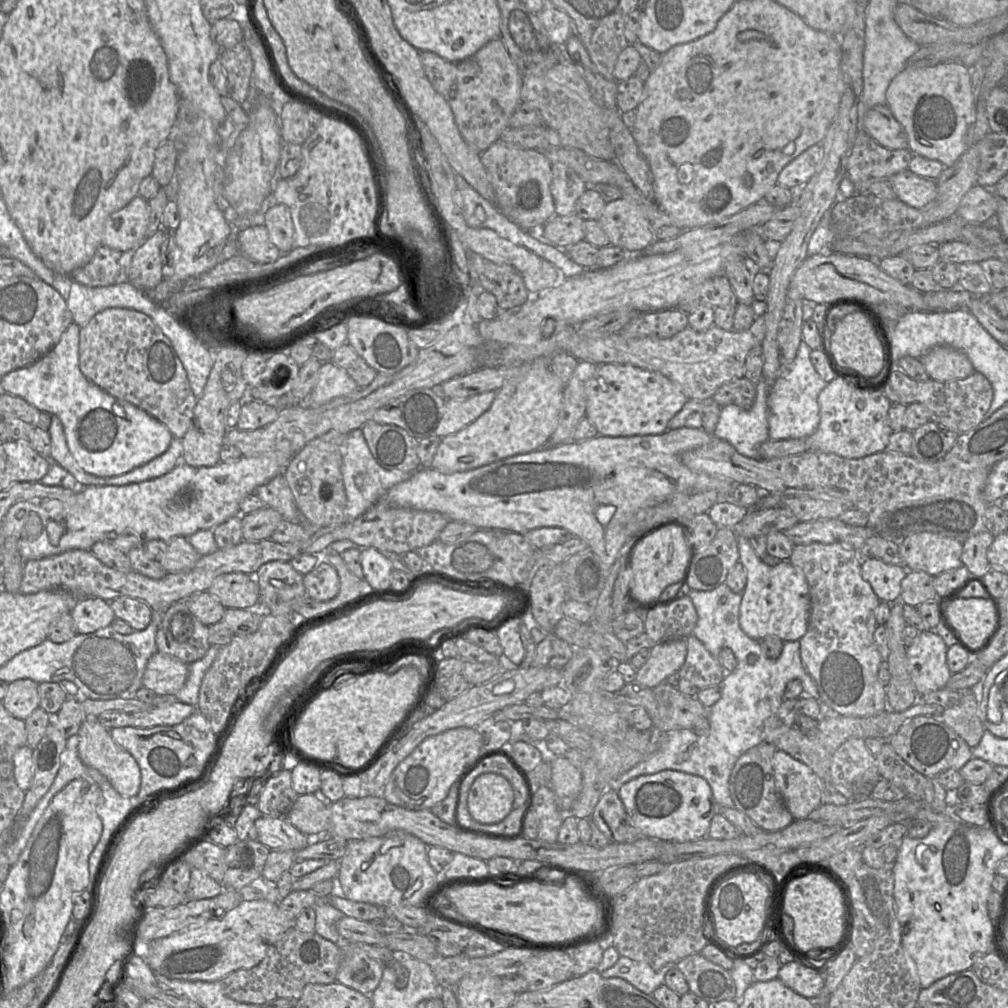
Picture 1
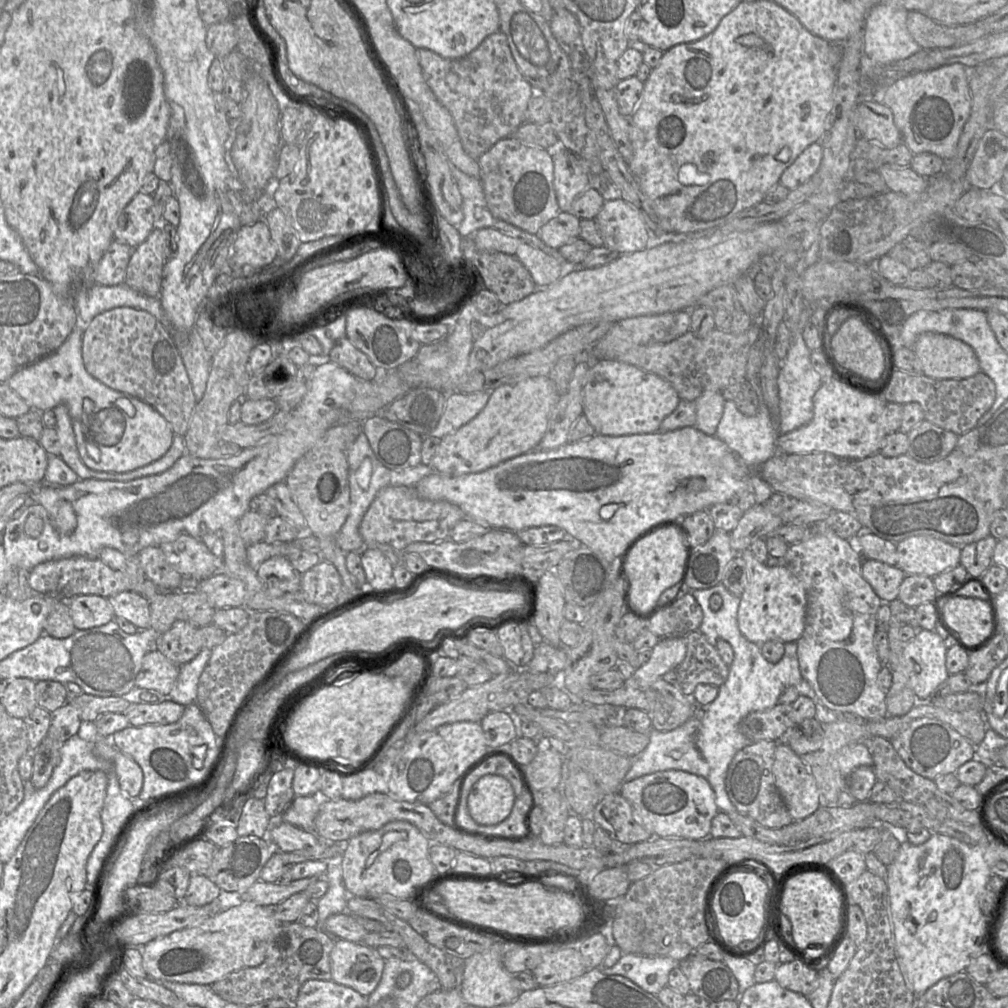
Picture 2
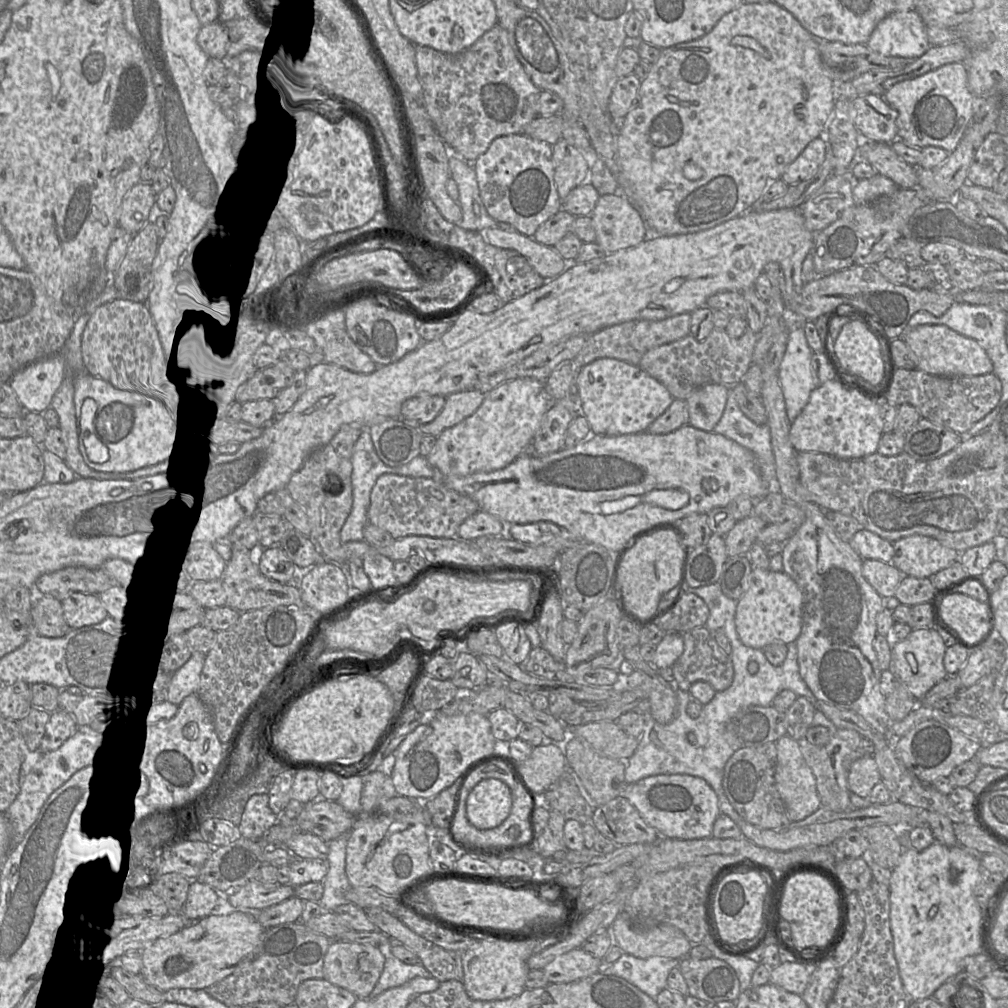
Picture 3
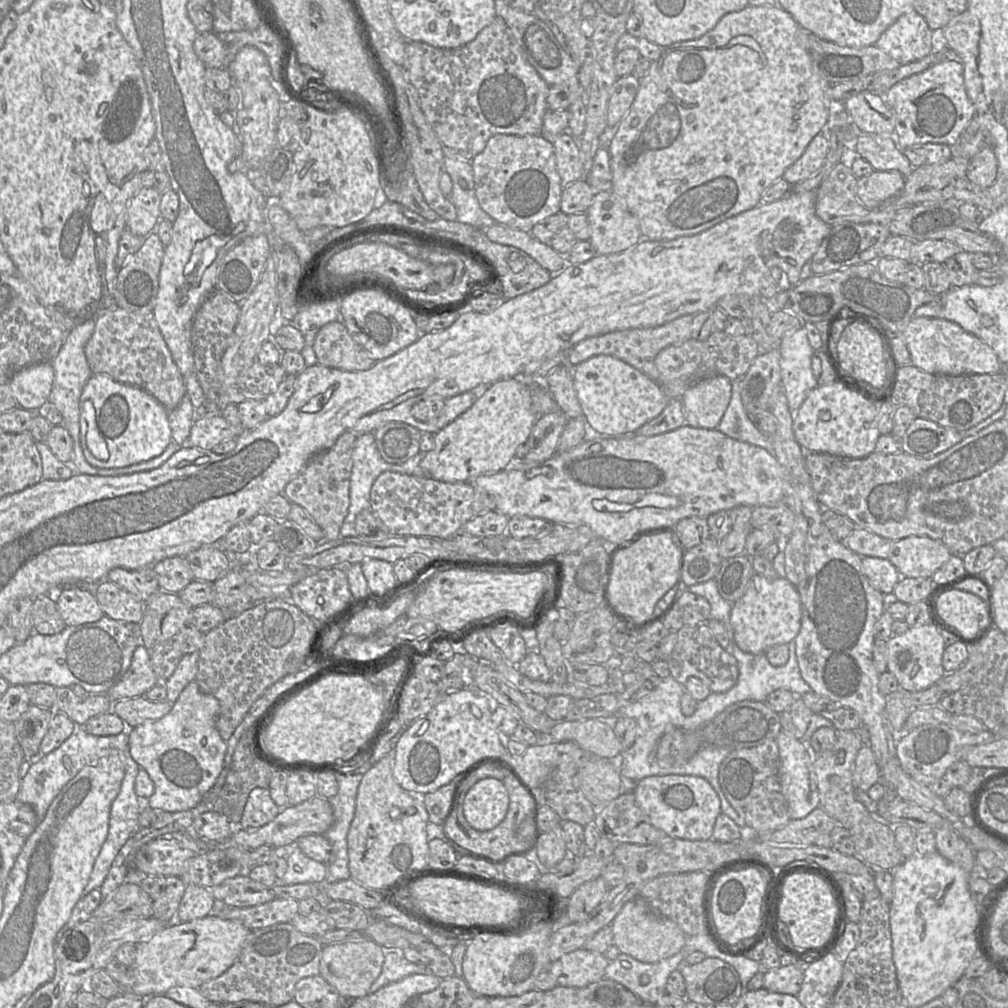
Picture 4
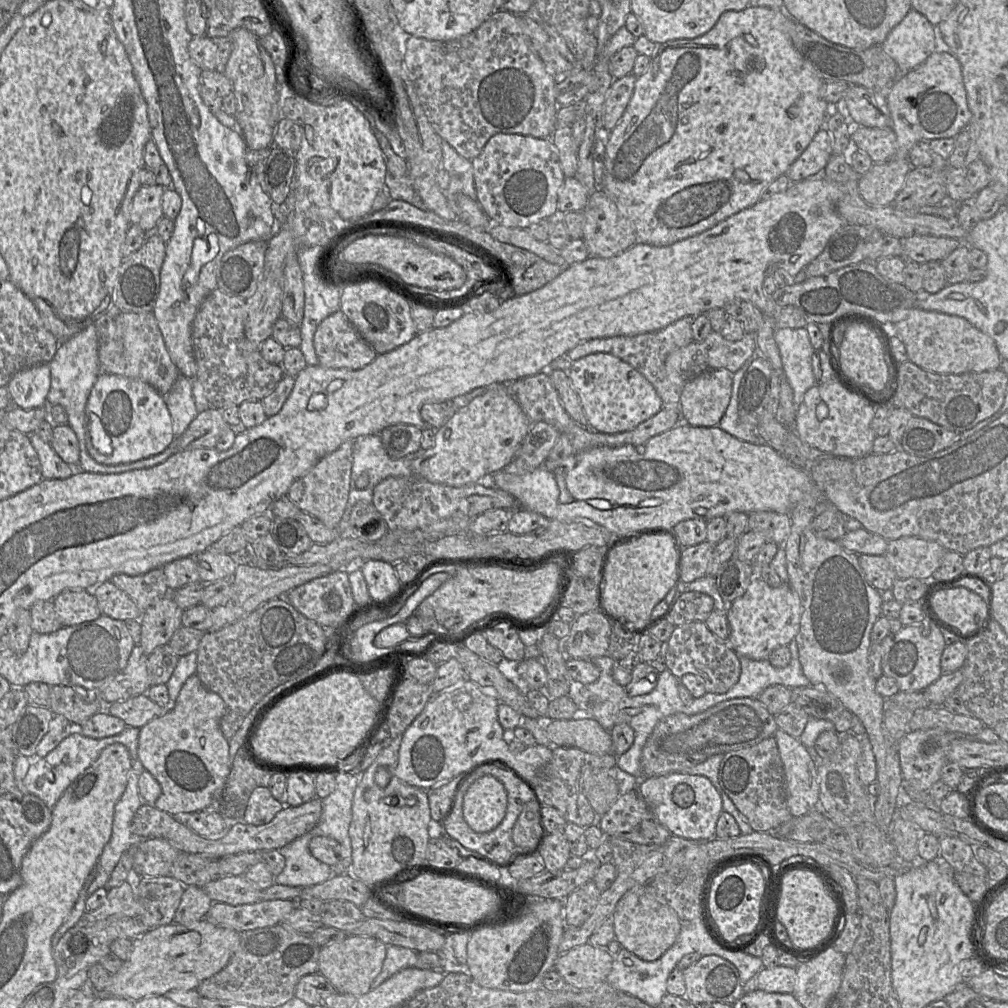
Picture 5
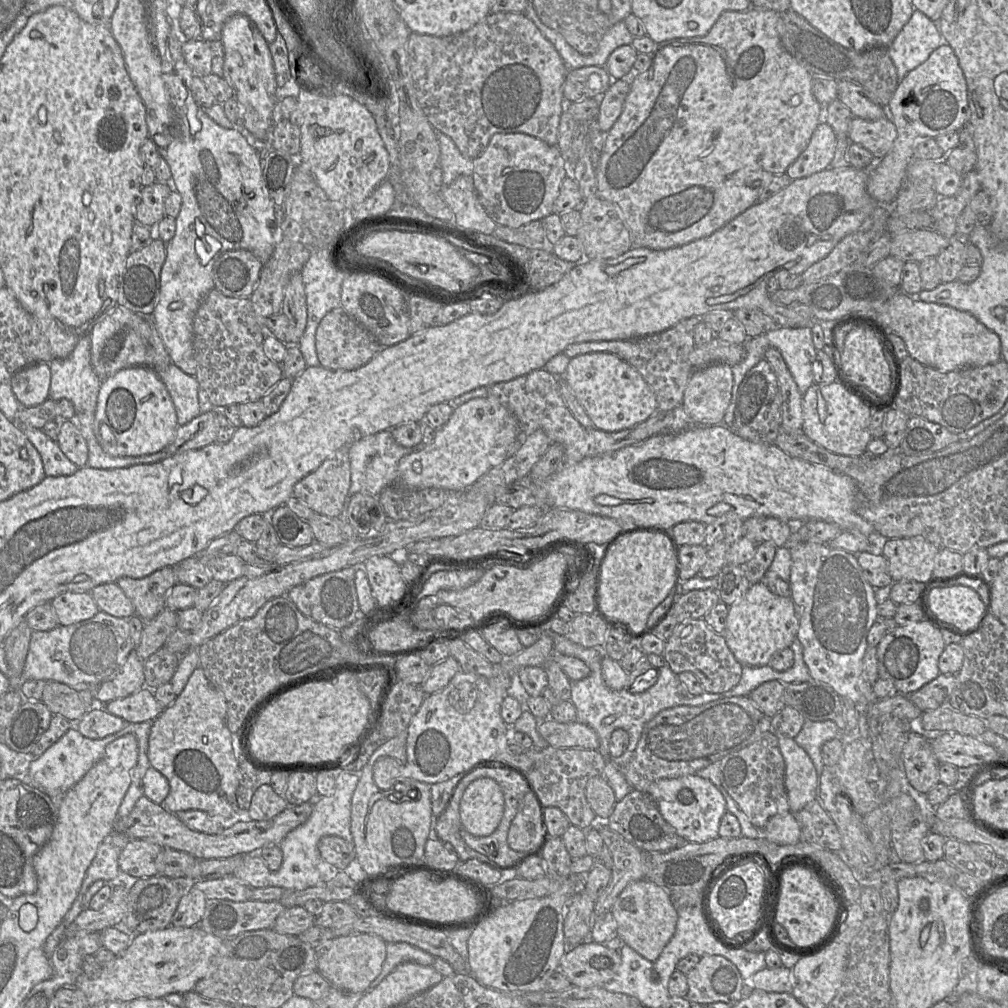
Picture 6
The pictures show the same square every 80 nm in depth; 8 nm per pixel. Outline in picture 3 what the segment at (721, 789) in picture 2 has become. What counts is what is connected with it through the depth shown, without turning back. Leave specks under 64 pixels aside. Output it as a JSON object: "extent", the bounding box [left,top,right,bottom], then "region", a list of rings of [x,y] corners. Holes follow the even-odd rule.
{"extent":[625,582,816,823],"region":[[[719,582],[697,588],[687,587],[692,593],[703,599],[709,608],[709,617],[705,626],[710,632],[722,629],[731,644],[731,660],[734,668],[733,682],[727,689],[717,692],[713,699],[703,705],[698,718],[692,719],[686,712],[691,700],[688,691],[679,689],[676,683],[673,690],[677,696],[677,714],[668,724],[656,722],[649,711],[641,712],[645,721],[644,731],[634,754],[626,761],[625,780],[627,784],[635,783],[643,778],[659,774],[688,774],[704,779],[717,794],[720,813],[728,815],[735,823],[742,817],[726,797],[722,779],[724,767],[733,755],[741,748],[735,737],[728,731],[729,720],[741,709],[748,706],[771,706],[773,699],[782,690],[793,691],[797,696],[804,696],[814,702],[816,697],[801,678],[797,659],[796,641],[787,645],[786,659],[778,666],[772,665],[763,650],[745,646],[736,631],[735,614],[737,601],[728,598],[721,590]],[[750,661],[758,663],[758,670],[750,674],[747,665]]]}

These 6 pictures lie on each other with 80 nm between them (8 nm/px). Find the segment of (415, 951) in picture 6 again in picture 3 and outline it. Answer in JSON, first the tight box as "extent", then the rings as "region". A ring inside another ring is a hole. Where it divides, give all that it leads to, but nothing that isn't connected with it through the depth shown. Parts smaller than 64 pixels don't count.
{"extent":[362,952,433,999],"region":[[[386,952],[384,968],[378,982],[369,996],[362,999],[374,998],[385,990],[401,986],[415,977],[431,978],[433,976],[422,964],[405,964]]]}

